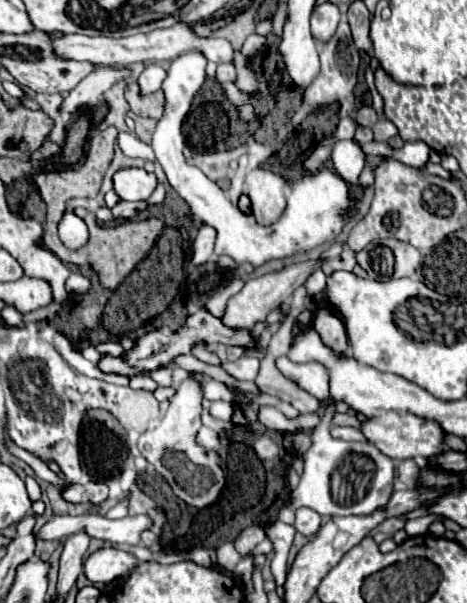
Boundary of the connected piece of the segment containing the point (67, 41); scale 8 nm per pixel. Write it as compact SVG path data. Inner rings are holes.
M179 22L165 30L155 30L149 34L135 34L129 38L91 38L83 34L63 34L59 38L51 38L53 54L61 60L79 60L79 62L95 62L95 64L129 64L129 62L157 62L157 60L173 60L185 52L201 50L211 62L233 62L233 46L223 38L199 38L187 24Z

